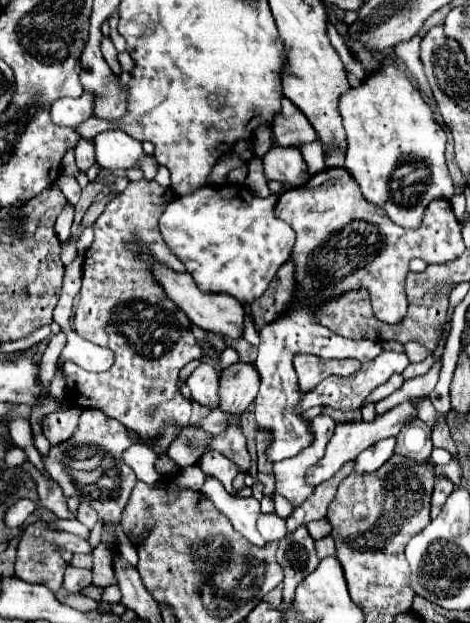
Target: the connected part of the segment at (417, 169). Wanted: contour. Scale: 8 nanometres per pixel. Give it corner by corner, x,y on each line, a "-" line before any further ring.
386,58
382,68
368,76
360,86
348,90
340,98
340,116
348,136
348,152
344,170
354,176
360,186
362,196
380,206
394,224
402,228
418,228
426,206
432,200
450,200
454,196
454,184
446,168
446,132
436,124
432,110
422,100
420,92
410,84
410,80
396,68
396,64

